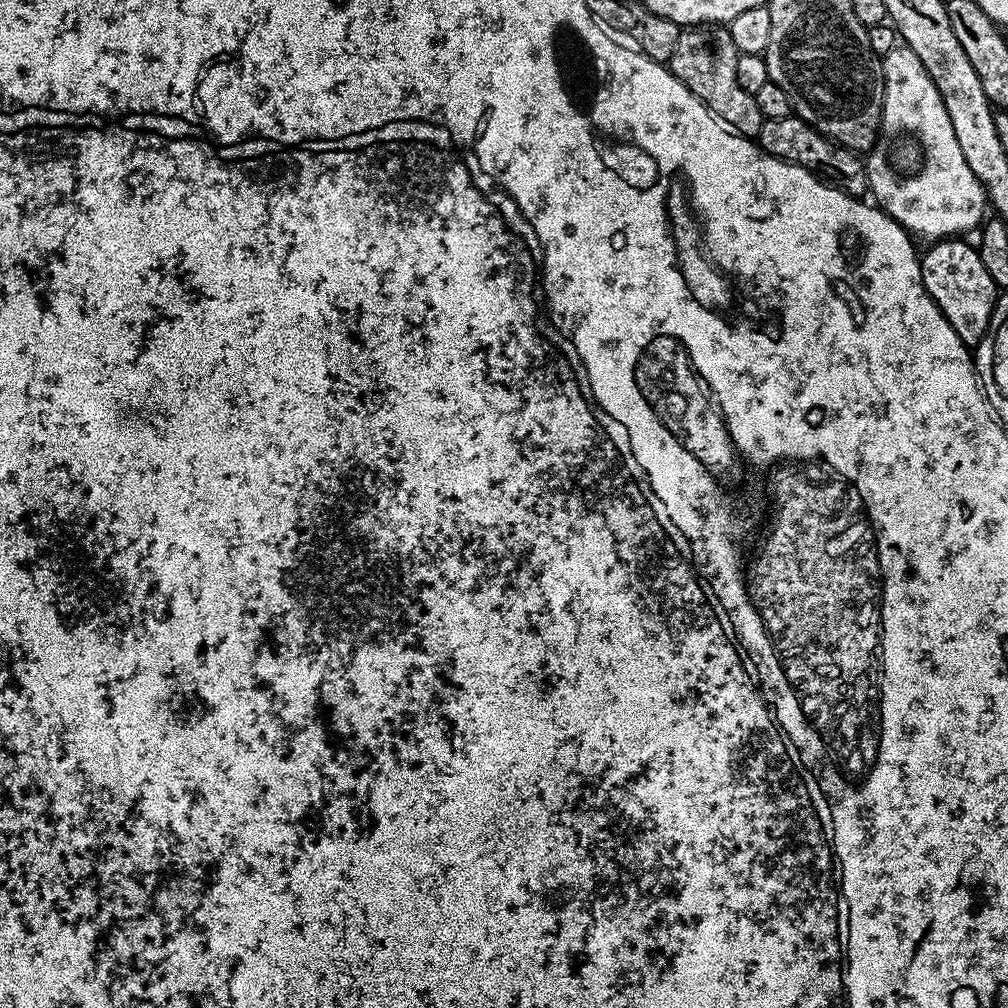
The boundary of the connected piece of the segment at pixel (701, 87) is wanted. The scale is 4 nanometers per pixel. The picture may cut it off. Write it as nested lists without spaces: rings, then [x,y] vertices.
[[[698,24],[681,31],[678,46],[668,59],[667,67],[700,99],[717,120],[723,122],[738,136],[759,137],[765,119],[758,110],[756,97],[742,90],[738,82],[738,58],[741,52],[730,38],[730,30],[722,24]]]

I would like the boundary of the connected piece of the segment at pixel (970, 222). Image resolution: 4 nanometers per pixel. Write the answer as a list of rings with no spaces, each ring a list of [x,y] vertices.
[[[907,46],[891,48],[882,57],[882,67],[884,109],[880,119],[880,135],[866,156],[871,199],[917,237],[956,238],[979,229],[986,216],[984,208],[986,212],[989,207],[988,196],[974,170],[966,166],[966,158],[962,158],[958,138],[954,138],[954,125],[950,123],[950,114],[946,114],[938,86],[934,86],[930,74],[926,74],[926,66],[918,62],[918,54],[914,54],[914,50]]]

